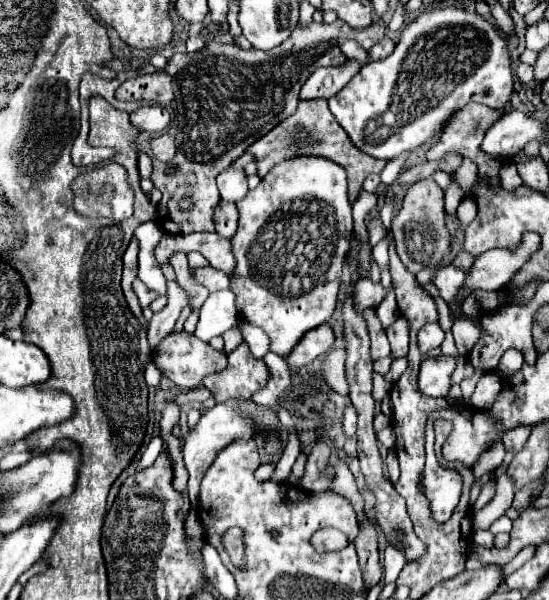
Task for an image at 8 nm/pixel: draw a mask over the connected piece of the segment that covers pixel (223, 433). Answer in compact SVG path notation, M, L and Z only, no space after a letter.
M228 401L228 403L222 403L222 405L214 405L210 411L206 411L200 417L200 421L196 423L196 427L190 429L184 435L184 445L182 445L184 463L186 463L186 469L190 473L188 495L190 495L192 507L198 507L200 481L202 481L206 469L216 459L220 449L224 449L234 439L256 439L258 429L276 429L276 427L278 427L276 413L268 407L262 407L262 405L256 405L256 403L250 403L250 401Z

